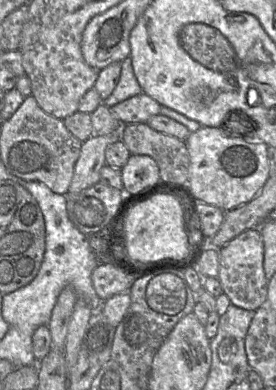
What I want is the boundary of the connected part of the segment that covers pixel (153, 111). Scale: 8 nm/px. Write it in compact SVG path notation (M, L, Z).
M141 93L117 105L109 107L114 118L122 124L146 123L152 116L160 113L161 105Z

